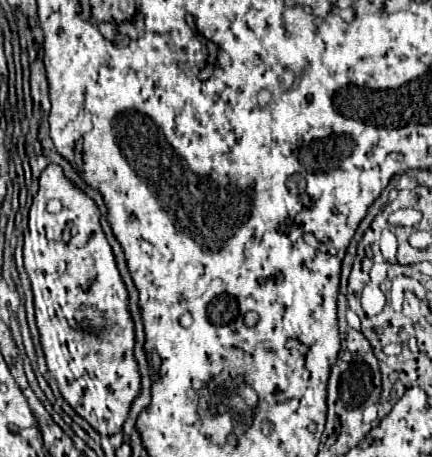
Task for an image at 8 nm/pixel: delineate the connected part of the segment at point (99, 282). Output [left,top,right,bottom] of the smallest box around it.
[23,163,141,437]

